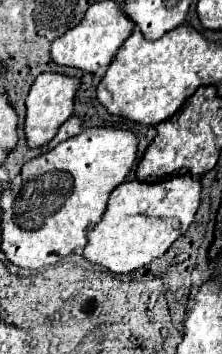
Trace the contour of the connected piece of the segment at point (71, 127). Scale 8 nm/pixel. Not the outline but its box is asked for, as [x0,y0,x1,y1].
[46,117,82,149]

